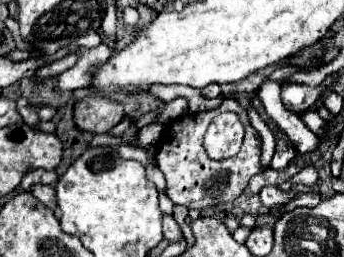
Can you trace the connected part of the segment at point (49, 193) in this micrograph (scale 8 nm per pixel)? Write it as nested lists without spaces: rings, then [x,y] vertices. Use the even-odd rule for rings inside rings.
[[[35,185],[31,187],[31,195],[35,195],[43,205],[55,209],[55,189],[51,185]]]

